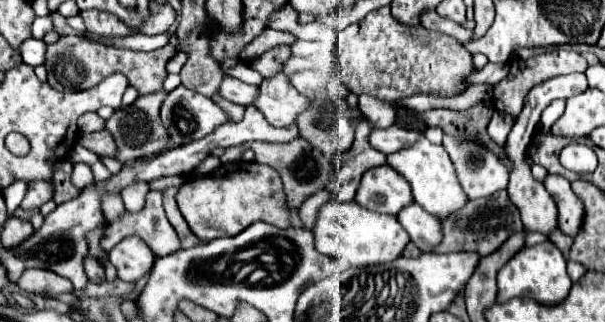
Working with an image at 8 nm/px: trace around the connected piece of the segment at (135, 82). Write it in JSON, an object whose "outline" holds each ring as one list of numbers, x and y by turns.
{"outline":[[67,35,53,45,47,45,47,61,45,61,47,83,57,91,85,91,101,83,111,73,123,73,129,79,129,83,139,91,139,95,147,95,163,89,163,81,167,77,165,65,173,55,175,55,175,47,171,43,157,51,143,53,131,49,117,49,87,37]]}

